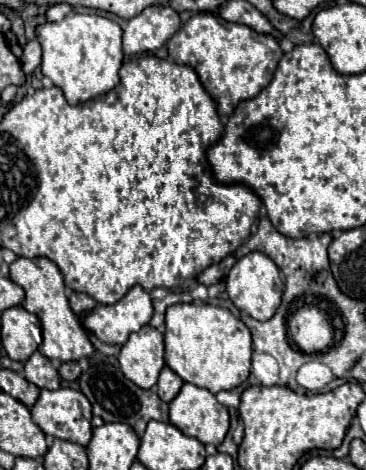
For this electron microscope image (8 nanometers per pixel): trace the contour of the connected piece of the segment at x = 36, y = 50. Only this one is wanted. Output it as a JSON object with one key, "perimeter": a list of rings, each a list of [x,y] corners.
{"perimeter":[[[32,42],[32,44],[26,44],[24,46],[24,56],[22,56],[22,72],[26,76],[30,76],[34,72],[36,66],[40,66],[42,62],[42,48],[38,42]]]}

